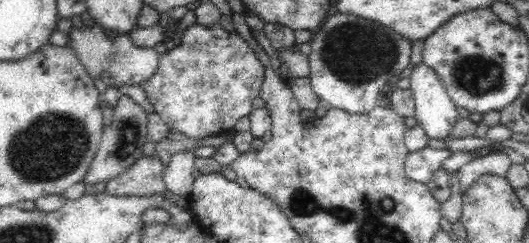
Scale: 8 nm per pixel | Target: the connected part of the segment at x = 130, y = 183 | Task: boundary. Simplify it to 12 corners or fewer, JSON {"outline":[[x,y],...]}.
{"outline":[[159,156],[139,158],[111,178],[105,192],[117,198],[165,196]]}

